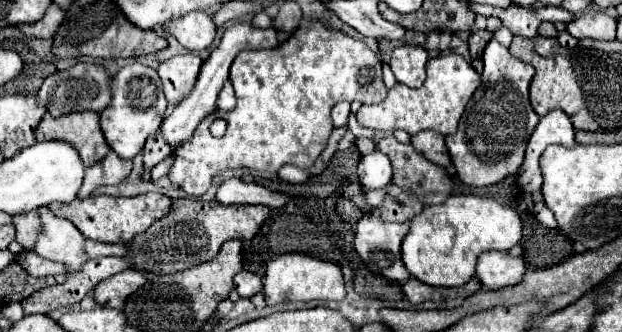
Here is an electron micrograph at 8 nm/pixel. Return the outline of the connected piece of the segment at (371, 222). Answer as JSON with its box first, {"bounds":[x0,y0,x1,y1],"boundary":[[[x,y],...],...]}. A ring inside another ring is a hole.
{"bounds":[354,209,410,281],"boundary":[[[374,209],[372,213],[366,213],[358,223],[356,223],[356,237],[354,237],[354,247],[358,251],[358,255],[364,259],[366,267],[372,273],[378,273],[386,279],[392,281],[406,281],[410,277],[408,269],[402,263],[402,255],[400,255],[400,243],[406,237],[410,229],[410,223],[388,223],[380,219],[380,209]]]}

